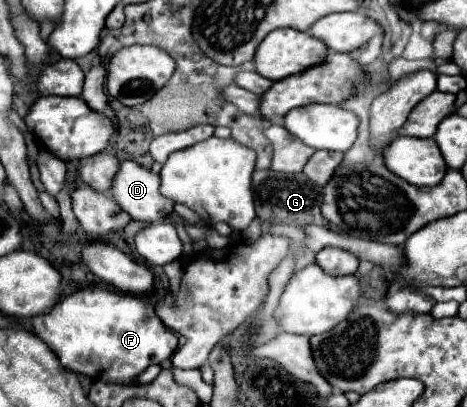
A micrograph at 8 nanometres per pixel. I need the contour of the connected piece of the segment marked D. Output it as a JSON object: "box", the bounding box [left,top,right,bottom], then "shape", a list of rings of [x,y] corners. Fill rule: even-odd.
{"box":[112,159,174,223],"shape":[[[130,159],[120,163],[112,197],[134,221],[154,223],[174,211],[174,201],[160,193],[160,175]]]}

